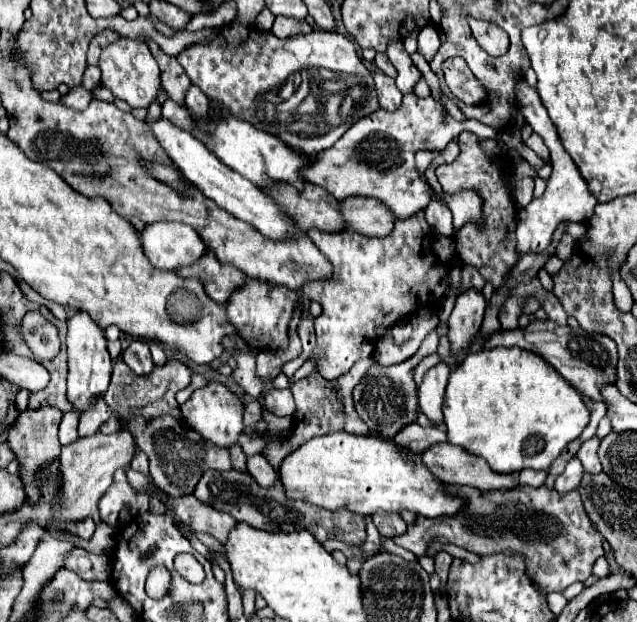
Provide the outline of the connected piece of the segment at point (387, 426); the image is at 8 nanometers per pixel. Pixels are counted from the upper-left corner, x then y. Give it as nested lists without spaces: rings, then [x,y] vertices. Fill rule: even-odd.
[[[432,331],[420,345],[418,353],[414,353],[408,361],[390,365],[390,367],[382,367],[382,365],[372,365],[368,369],[368,373],[360,379],[360,383],[354,387],[352,391],[352,399],[354,399],[354,407],[360,415],[360,419],[368,425],[370,435],[374,437],[382,437],[382,439],[392,439],[396,433],[400,433],[400,429],[404,429],[404,425],[410,425],[412,421],[416,421],[418,417],[418,397],[416,397],[416,381],[414,381],[414,367],[426,357],[436,353],[438,349],[438,335],[436,331]]]

